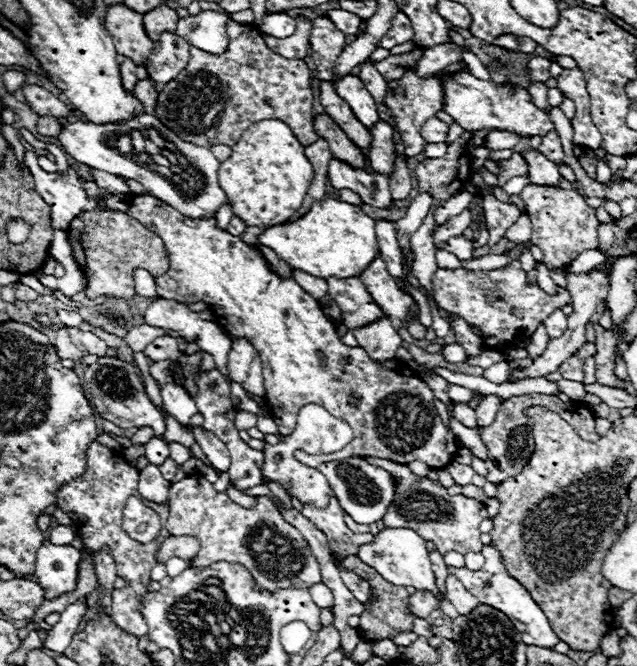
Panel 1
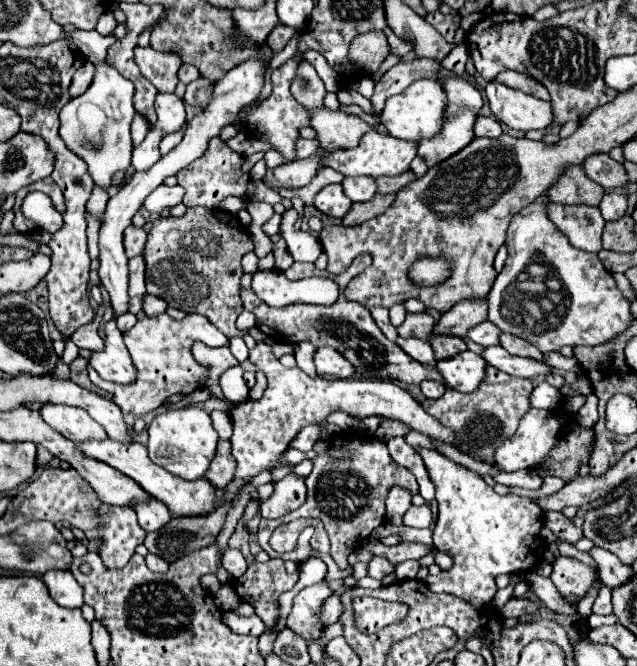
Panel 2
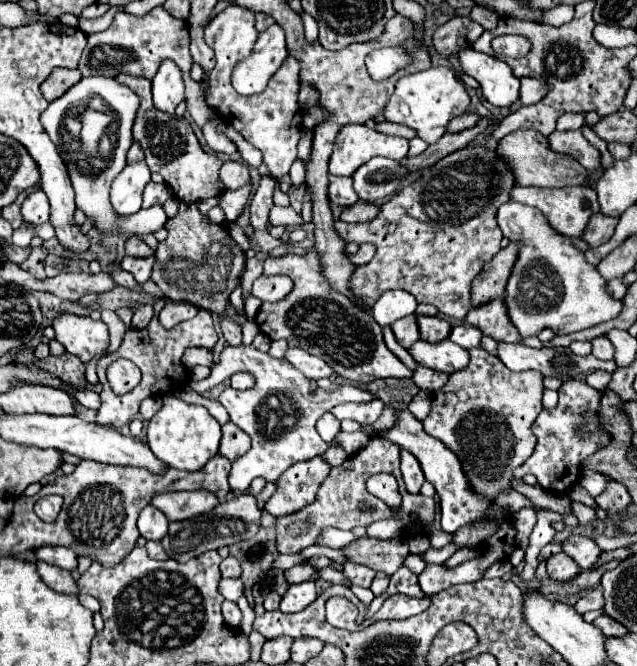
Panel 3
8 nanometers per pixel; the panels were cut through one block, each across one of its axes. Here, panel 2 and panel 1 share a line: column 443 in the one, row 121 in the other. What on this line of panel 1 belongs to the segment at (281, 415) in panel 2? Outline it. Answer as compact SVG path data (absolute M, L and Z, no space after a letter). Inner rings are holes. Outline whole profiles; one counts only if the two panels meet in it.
M430 118L430 120L426 120L426 122L422 124L422 128L420 128L420 134L424 136L424 140L426 140L428 144L444 142L446 132L448 132L448 124L440 122L438 118Z

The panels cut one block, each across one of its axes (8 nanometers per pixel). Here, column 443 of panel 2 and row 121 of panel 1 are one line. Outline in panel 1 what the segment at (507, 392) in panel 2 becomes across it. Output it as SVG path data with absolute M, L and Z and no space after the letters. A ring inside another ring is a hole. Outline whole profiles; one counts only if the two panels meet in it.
M414 70L410 72L404 72L402 80L398 82L388 82L388 96L384 100L384 104L392 110L394 114L394 120L396 120L396 126L402 134L402 140L404 140L404 150L406 150L406 156L416 156L420 152L424 152L426 148L426 142L422 140L420 136L420 128L422 124L432 118L438 110L442 110L442 88L440 88L440 82L438 82L438 76L432 76L432 78L418 78L414 74Z

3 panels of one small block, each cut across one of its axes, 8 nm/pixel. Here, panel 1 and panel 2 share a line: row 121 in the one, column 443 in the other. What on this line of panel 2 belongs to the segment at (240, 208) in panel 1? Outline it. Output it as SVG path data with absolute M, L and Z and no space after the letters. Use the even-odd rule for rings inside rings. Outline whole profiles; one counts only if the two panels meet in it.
M422 258L418 260L418 264L412 266L410 270L410 278L420 284L420 286L426 286L426 284L440 284L446 280L446 276L450 276L450 270L448 270L448 264L444 260L430 260L430 258Z

